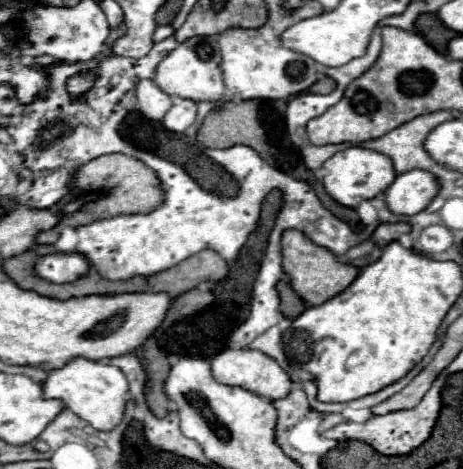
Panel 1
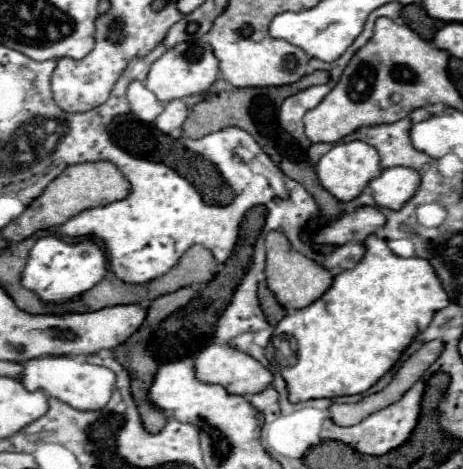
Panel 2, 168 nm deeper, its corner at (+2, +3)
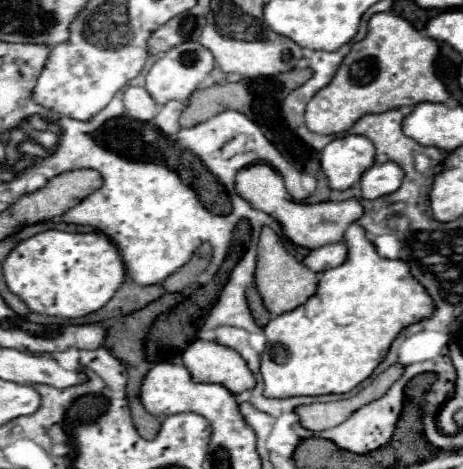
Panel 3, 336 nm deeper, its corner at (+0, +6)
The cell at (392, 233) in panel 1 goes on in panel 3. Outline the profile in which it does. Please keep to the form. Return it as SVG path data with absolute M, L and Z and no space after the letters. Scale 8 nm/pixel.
M254 164L250 168L244 168L236 176L236 190L242 198L250 200L250 204L256 210L262 210L270 216L278 216L278 222L284 228L284 234L298 246L304 248L320 248L326 244L342 242L344 232L352 222L358 222L364 214L364 206L360 200L352 198L346 202L320 202L320 204L298 204L292 202L290 196L284 190L283 179L276 174L274 168L266 164Z

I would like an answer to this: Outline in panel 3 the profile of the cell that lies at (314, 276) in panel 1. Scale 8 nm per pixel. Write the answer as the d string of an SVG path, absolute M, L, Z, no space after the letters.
M264 226L262 234L260 234L260 242L258 242L256 286L258 286L258 292L260 292L266 308L270 310L270 314L280 316L284 312L290 312L290 310L302 306L310 296L314 296L314 292L318 288L318 274L312 272L310 268L306 268L302 262L298 262L292 254L288 254L284 244L280 242L280 236L272 228Z

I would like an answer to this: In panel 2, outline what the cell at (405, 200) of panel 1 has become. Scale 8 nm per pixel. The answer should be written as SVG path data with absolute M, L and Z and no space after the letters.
M388 167L368 183L372 189L372 197L378 207L386 209L402 209L402 205L416 193L416 183L420 183L420 175L408 167Z

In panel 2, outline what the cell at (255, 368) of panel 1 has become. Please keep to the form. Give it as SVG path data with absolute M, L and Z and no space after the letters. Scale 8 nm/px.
M213 335L210 343L196 355L196 365L194 365L196 379L202 383L218 383L236 395L252 395L266 389L272 383L272 373L260 363L256 363L256 359L252 359L250 355L244 355L242 351L236 351L230 345L232 346L232 339L224 343Z

